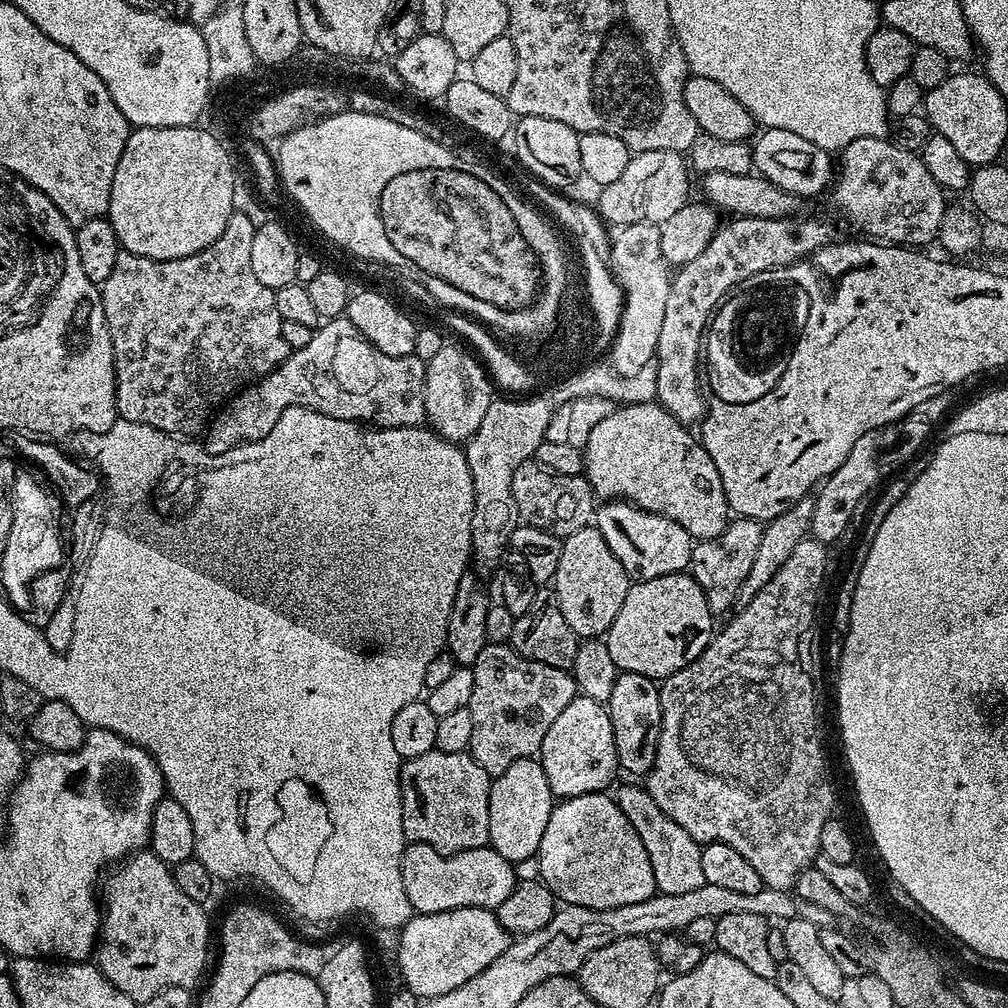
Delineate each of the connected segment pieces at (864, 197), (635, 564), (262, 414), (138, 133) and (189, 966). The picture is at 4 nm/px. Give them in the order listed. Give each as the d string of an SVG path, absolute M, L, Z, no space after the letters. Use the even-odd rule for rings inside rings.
M875 136L874 138L854 138L854 142L850 142L838 156L838 171L834 176L834 187L831 189L832 200L838 207L844 211L844 216L857 228L865 237L871 238L876 242L887 242L889 245L903 245L903 246L924 246L920 244L928 244L937 239L940 234L940 227L942 226L942 214L946 207L946 193L944 189L938 186L938 182L934 182L934 177L930 175L930 170L926 170L926 166L920 161L917 153L906 150L902 146L898 146L891 139L883 136Z
M604 502L594 513L594 526L606 538L606 546L614 558L622 562L626 574L633 580L662 578L666 574L683 572L692 563L691 534L678 522L653 512L647 512L627 502Z
M347 315L336 317L321 323L313 331L310 342L306 346L289 351L288 356L273 372L260 380L241 388L211 417L202 436L202 445L211 455L226 454L228 450L242 447L266 438L270 430L274 430L274 422L282 418L288 408L309 408L318 414L326 414L330 418L371 422L378 428L418 428L425 423L424 415L424 366L425 361L418 357L391 356L382 354L364 337L350 322Z
M195 126L190 128L132 128L128 134L128 141L122 150L122 158L118 158L118 170L114 170L114 186L110 186L110 206L106 219L114 226L114 234L118 234L118 242L125 252L132 252L136 256L145 256L151 260L177 260L186 258L195 252L206 250L206 246L213 244L226 230L226 222L230 222L234 211L234 190L238 183L236 172L232 169L232 156L224 149L221 137L207 133L206 130Z
M151 850L133 852L107 876L102 884L102 923L94 949L94 963L101 974L140 1006L170 986L192 988L208 960L208 916L202 905L178 890L169 865L161 862Z

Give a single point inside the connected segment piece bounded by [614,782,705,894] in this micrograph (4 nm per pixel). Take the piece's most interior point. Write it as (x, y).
(676, 859)

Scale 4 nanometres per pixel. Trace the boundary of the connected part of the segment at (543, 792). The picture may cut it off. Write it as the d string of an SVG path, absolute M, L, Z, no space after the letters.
M529 758L513 762L506 766L502 774L494 777L490 790L490 834L488 844L502 858L506 858L513 866L520 866L523 860L537 855L542 842L542 833L546 831L546 822L550 822L550 814L554 807L554 797L550 790L550 782L546 782L546 770L542 770L539 759Z

